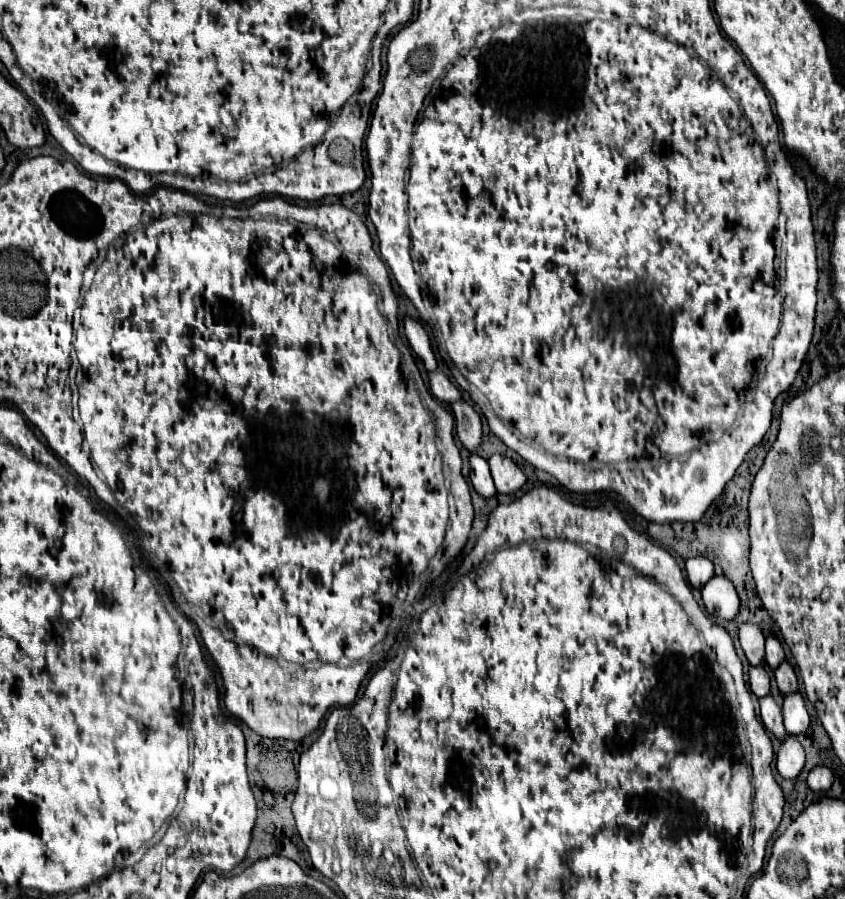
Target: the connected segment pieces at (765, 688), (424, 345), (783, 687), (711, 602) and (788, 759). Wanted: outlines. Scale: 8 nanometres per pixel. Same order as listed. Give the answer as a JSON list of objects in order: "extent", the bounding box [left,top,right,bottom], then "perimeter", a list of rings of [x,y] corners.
[{"extent":[749,666,769,698],"perimeter":[[[763,666],[749,668],[749,686],[757,698],[763,698],[769,694],[769,674],[765,672]]]},{"extent":[403,316,437,370],"perimeter":[[[405,316],[403,328],[405,328],[405,336],[407,336],[407,342],[409,342],[411,350],[421,358],[423,366],[427,370],[435,370],[437,368],[437,360],[435,360],[435,354],[433,354],[431,344],[429,344],[429,336],[423,330],[423,326],[417,320],[413,320],[411,316]]]},{"extent":[775,660,797,694],"perimeter":[[[783,660],[777,670],[775,670],[775,680],[777,680],[777,686],[781,690],[781,694],[791,694],[791,692],[797,692],[797,676],[795,676],[795,670],[793,666]]]},{"extent":[701,576,739,620],"perimeter":[[[713,576],[701,588],[701,596],[703,596],[705,608],[711,616],[731,620],[739,612],[739,598],[737,598],[735,586],[723,576]]]},{"extent":[775,736,805,780],"perimeter":[[[795,736],[785,738],[781,748],[777,750],[777,758],[775,758],[777,772],[783,778],[791,780],[791,778],[795,778],[801,772],[803,764],[805,764],[805,752],[803,752],[801,742]]]}]

